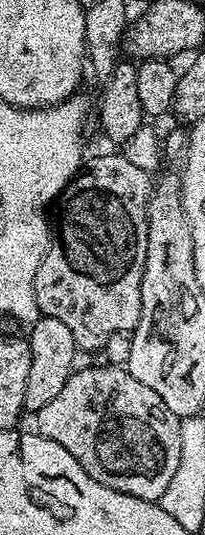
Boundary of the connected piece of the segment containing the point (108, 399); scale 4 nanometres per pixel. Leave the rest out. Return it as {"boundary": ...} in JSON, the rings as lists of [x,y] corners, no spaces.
{"boundary":[[[98,364],[95,368],[81,368],[71,372],[60,394],[36,414],[38,435],[64,446],[64,450],[68,450],[68,454],[72,454],[72,458],[76,458],[96,482],[141,500],[157,502],[168,482],[172,482],[172,474],[176,474],[180,462],[180,417],[164,406],[164,398],[160,398],[156,390],[132,378],[125,367]]]}

